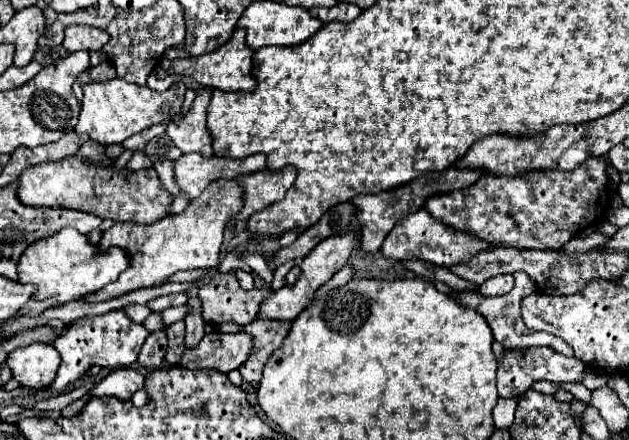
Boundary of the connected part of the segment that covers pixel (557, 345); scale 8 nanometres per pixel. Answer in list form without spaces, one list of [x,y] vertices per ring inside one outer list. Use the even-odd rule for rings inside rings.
[[[517,272],[515,274],[515,288],[503,296],[493,296],[493,298],[487,298],[479,292],[451,292],[449,296],[453,300],[457,300],[463,308],[471,308],[475,312],[479,312],[481,316],[485,316],[487,324],[491,326],[491,332],[493,332],[493,338],[497,342],[503,344],[503,348],[531,348],[531,346],[549,346],[561,354],[567,354],[567,356],[573,356],[573,350],[561,340],[557,338],[555,334],[549,334],[549,332],[533,332],[529,330],[525,324],[523,324],[523,318],[521,318],[521,308],[519,308],[519,302],[521,298],[529,296],[531,292],[535,292],[537,286],[533,286],[531,278],[527,274],[521,274]]]

